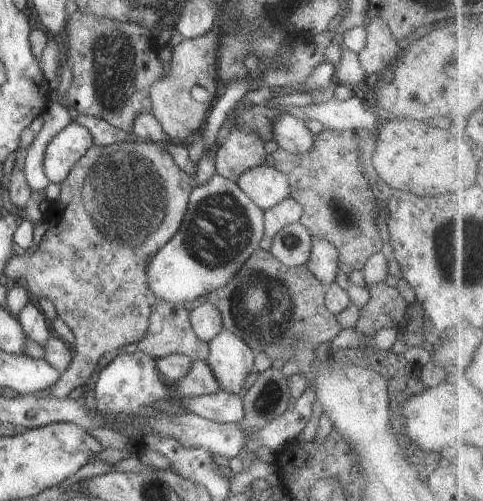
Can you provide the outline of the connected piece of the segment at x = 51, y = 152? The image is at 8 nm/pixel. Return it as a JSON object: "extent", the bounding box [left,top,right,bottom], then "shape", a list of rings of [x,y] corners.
{"extent":[42,120,93,182],"shape":[[[74,120],[68,124],[51,139],[45,149],[42,163],[48,181],[63,182],[72,166],[93,144],[93,137],[85,127]]]}

